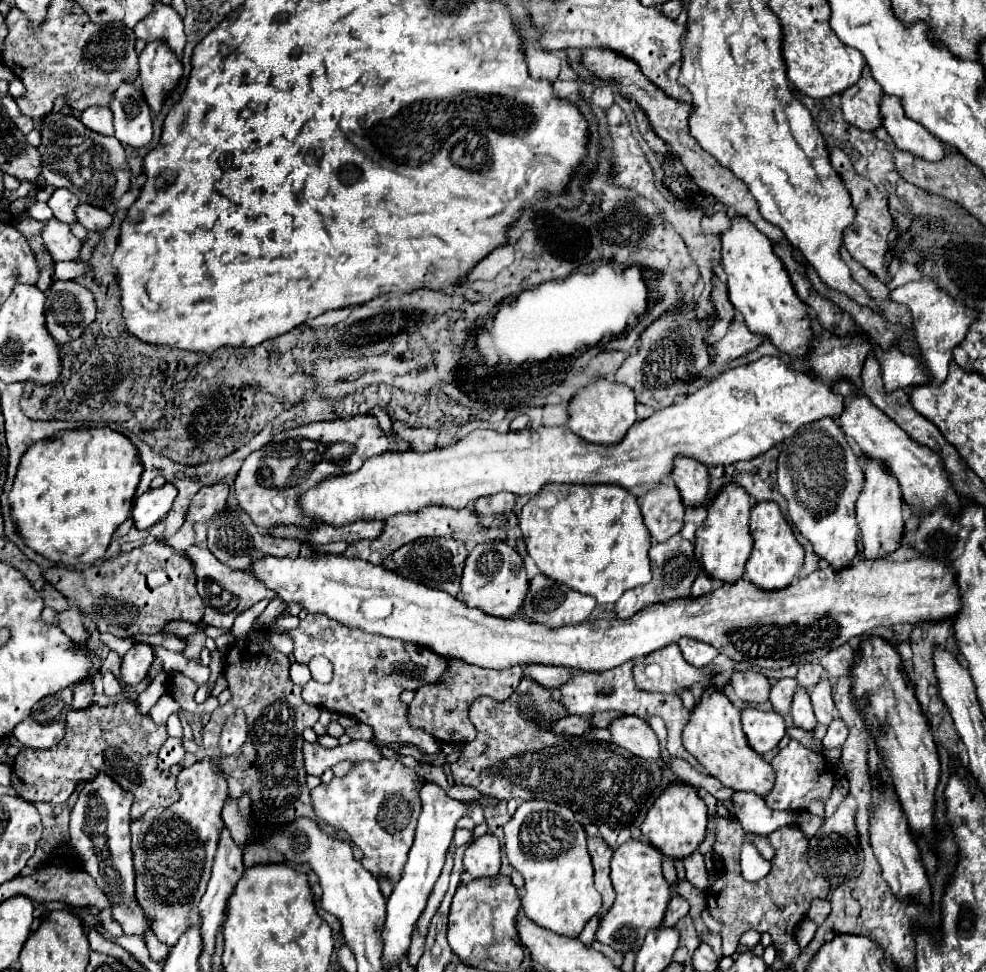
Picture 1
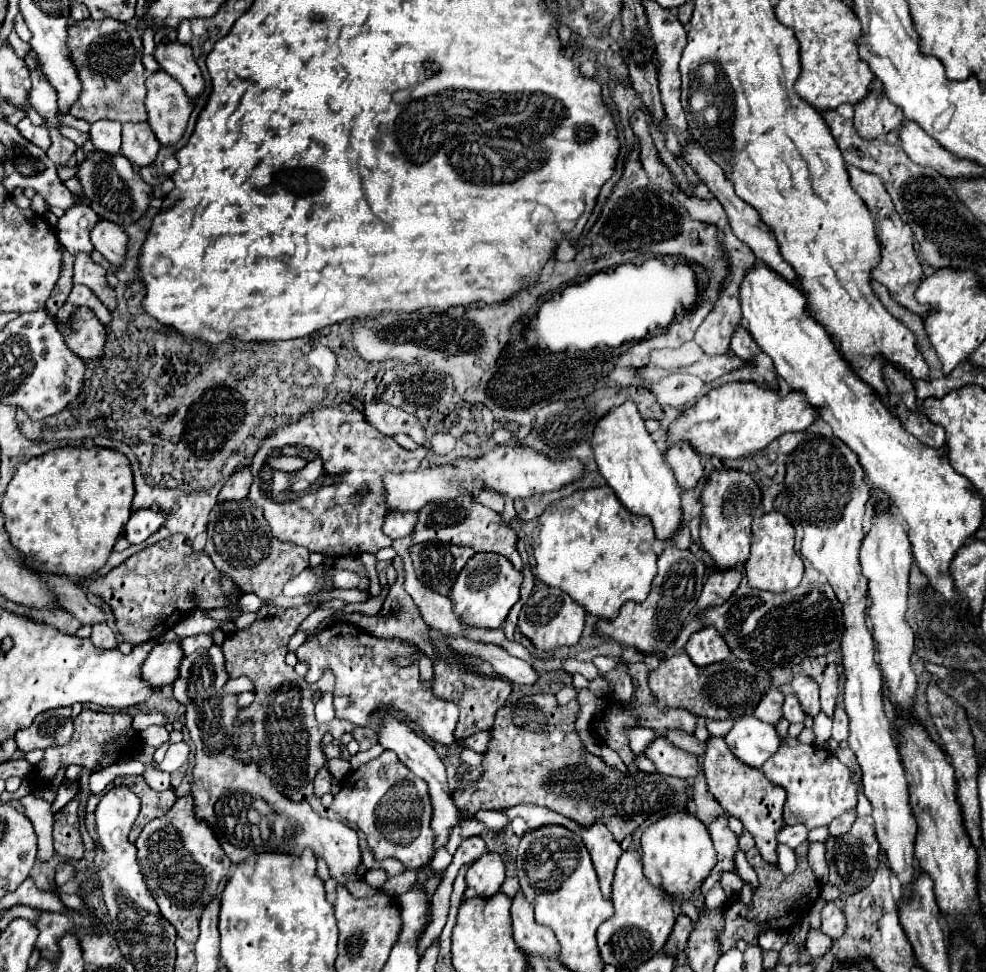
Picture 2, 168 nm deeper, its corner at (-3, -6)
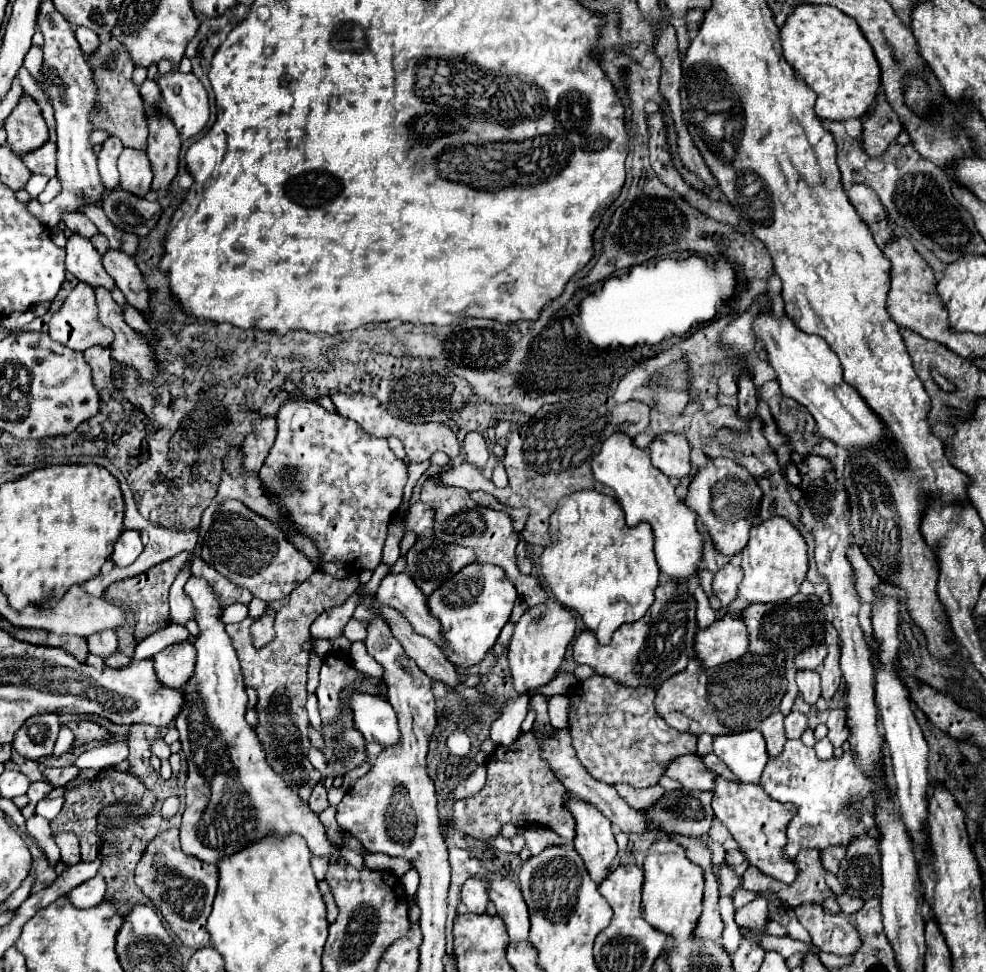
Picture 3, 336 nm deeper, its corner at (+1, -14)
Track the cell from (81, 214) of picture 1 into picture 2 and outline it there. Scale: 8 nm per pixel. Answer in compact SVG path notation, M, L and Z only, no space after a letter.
M99 221L91 231L91 241L95 249L115 267L121 267L127 257L127 233L111 221Z

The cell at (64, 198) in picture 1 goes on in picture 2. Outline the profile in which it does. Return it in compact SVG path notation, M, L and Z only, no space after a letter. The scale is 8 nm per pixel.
M85 205L79 207L71 207L71 211L65 211L65 215L59 219L55 233L59 243L71 253L93 253L93 243L89 239L91 229L97 223L97 213Z

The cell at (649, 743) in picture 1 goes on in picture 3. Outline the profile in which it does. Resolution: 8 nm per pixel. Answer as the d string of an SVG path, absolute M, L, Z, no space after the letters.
M681 755L679 759L671 761L667 765L665 775L679 781L683 789L699 789L699 791L711 791L715 779L715 773L707 771L697 755Z

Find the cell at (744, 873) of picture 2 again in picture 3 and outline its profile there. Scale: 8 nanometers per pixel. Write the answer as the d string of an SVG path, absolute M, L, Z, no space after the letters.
M757 895L757 899L753 899L751 903L747 903L745 907L741 907L735 913L735 921L741 929L765 933L763 931L763 925L765 925L765 919L767 919L765 913L767 913L767 899L763 895Z

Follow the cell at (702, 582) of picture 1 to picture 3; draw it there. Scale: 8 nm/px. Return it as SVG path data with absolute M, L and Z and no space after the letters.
M727 563L723 569L719 569L713 577L713 593L721 603L721 609L717 609L717 619L721 619L723 613L729 611L729 605L737 599L737 587L743 579L743 571L735 563Z

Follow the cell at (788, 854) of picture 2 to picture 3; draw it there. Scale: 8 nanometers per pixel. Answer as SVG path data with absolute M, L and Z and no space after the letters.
M787 739L783 751L769 759L759 785L771 799L797 805L797 815L787 827L787 845L783 847L787 859L795 859L805 847L825 849L831 845L849 845L875 825L871 811L879 787L853 763L851 751L823 761L801 739Z

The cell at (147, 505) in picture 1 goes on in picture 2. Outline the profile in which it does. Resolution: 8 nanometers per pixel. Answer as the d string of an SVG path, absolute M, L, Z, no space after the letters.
M61 447L17 467L3 495L1 513L5 517L5 531L11 545L23 555L23 563L29 569L35 569L39 573L87 579L107 563L117 537L121 537L123 533L123 527L125 539L131 545L139 545L163 525L163 519L167 519L165 515L161 515L161 511L143 509L131 513L133 495L135 489L131 479L131 465L127 463L125 455L105 447Z

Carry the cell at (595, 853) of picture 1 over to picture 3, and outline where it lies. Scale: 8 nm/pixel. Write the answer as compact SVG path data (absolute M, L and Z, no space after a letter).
M575 797L565 799L565 805L571 809L577 821L577 835L573 845L583 857L591 879L601 883L609 875L609 865L617 855L611 823L607 823L607 817L601 811Z

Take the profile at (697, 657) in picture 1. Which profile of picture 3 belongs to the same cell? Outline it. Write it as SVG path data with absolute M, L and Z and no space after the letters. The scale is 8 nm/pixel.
M725 615L713 625L695 633L695 657L703 669L735 661L747 653L747 629L735 615Z

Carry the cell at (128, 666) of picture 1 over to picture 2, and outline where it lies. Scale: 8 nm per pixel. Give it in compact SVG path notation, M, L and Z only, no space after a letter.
M179 641L159 643L153 647L151 655L147 657L147 663L143 663L143 677L155 687L173 685L179 677L179 665L183 657L185 653Z

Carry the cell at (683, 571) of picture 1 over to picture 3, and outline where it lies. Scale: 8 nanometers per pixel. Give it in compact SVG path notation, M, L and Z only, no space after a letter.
M667 579L657 585L655 601L643 619L619 627L609 645L599 645L591 631L583 631L573 645L573 657L577 663L591 665L599 675L607 675L623 685L651 685L657 689L663 679L683 671L693 655L693 635L697 631L695 609L697 603L689 591L689 583L679 585Z

